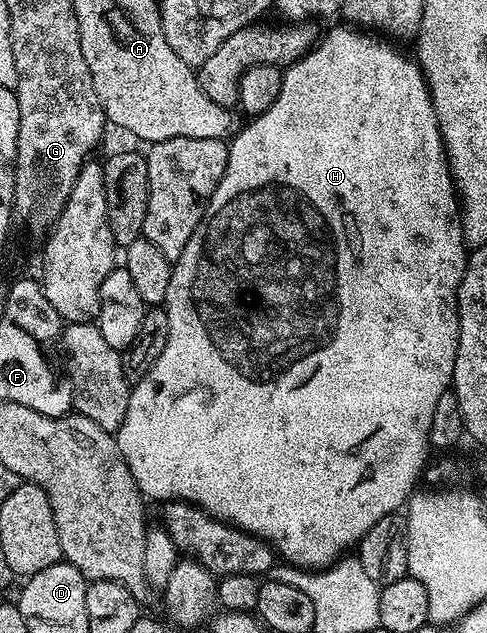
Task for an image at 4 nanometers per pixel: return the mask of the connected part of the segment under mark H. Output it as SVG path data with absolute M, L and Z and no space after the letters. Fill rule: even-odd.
M354 26L334 28L326 37L319 39L309 51L299 56L293 64L283 71L280 94L268 110L249 121L250 125L239 127L236 135L229 141L230 157L226 163L226 173L220 178L216 190L206 201L202 210L202 220L196 226L192 238L184 246L184 250L173 261L168 282L168 294L164 305L168 314L168 338L164 342L164 350L156 362L141 377L139 384L135 383L130 390L128 410L124 410L124 422L116 433L118 449L136 482L143 497L161 502L182 500L186 504L195 504L203 508L210 516L217 520L224 520L243 528L267 540L279 557L282 556L287 565L317 570L329 566L343 555L345 548L353 549L364 534L380 518L397 513L409 501L415 491L414 483L418 475L427 467L426 455L432 452L430 447L430 427L432 414L436 410L436 402L445 392L451 391L454 379L454 363L458 357L458 287L466 273L468 259L468 245L462 238L462 221L460 219L460 201L450 175L450 166L446 159L446 150L442 147L442 135L438 130L438 119L434 114L434 104L430 101L430 90L426 87L426 78L418 66L417 59L397 52L390 44L378 44L379 37L366 30L359 30Z

